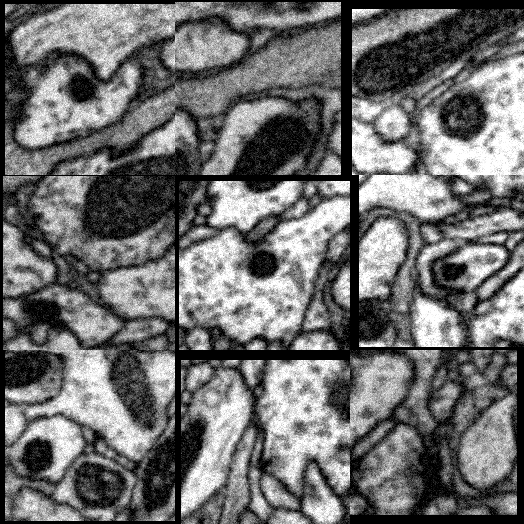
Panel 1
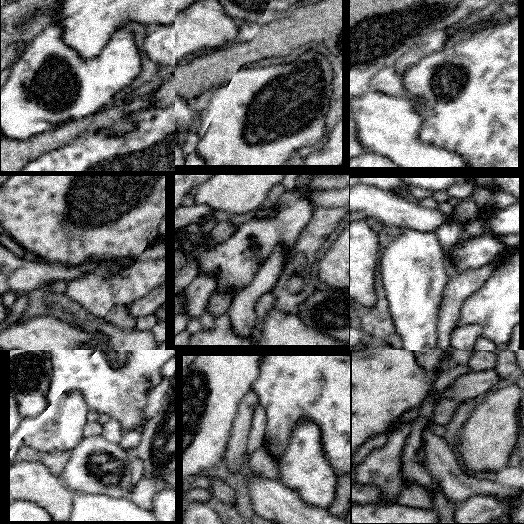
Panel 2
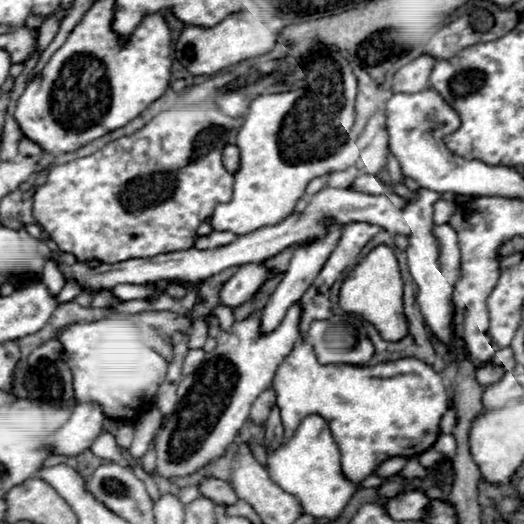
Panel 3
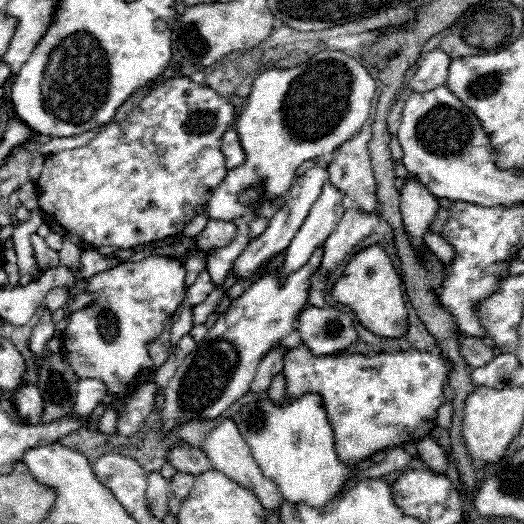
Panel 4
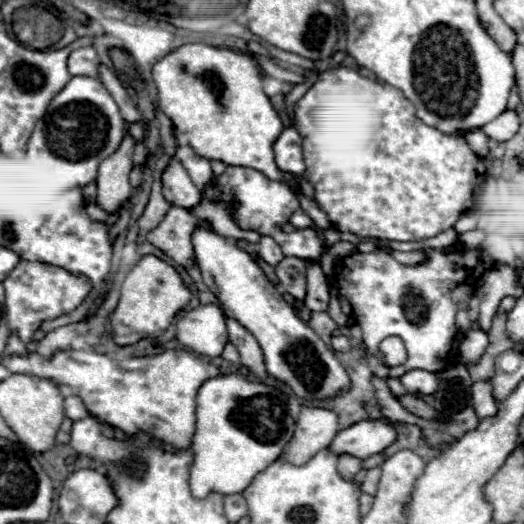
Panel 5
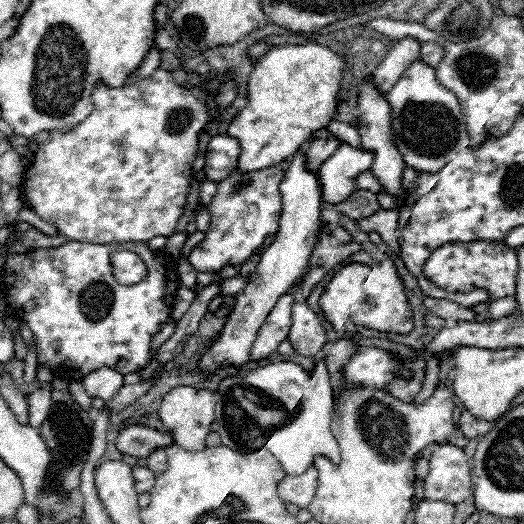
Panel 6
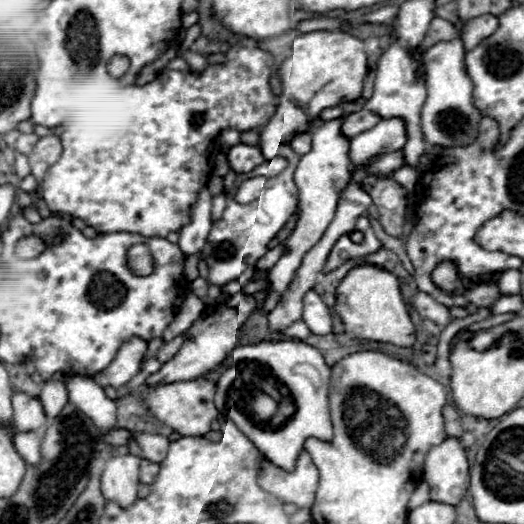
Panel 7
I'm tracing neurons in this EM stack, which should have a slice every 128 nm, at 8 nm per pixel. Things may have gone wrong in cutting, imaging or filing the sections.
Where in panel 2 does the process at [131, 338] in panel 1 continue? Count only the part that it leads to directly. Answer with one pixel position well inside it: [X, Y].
[148, 305]

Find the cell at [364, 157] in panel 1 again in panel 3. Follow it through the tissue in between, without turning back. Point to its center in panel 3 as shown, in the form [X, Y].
[416, 123]

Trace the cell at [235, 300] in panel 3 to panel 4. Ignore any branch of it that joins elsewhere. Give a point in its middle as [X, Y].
[282, 229]

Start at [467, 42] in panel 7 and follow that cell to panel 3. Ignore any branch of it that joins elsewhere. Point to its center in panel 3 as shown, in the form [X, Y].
[412, 78]

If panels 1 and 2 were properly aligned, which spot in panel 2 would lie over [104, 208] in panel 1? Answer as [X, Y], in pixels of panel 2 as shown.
[72, 213]

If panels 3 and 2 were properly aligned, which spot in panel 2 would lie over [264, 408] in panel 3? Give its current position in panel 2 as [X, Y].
[254, 394]

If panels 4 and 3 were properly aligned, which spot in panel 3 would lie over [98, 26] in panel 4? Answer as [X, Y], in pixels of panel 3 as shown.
[105, 36]

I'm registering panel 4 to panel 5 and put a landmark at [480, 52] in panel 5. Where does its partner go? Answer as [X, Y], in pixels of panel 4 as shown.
[43, 52]

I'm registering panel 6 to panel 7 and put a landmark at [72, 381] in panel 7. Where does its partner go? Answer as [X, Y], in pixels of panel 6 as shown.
[63, 383]

